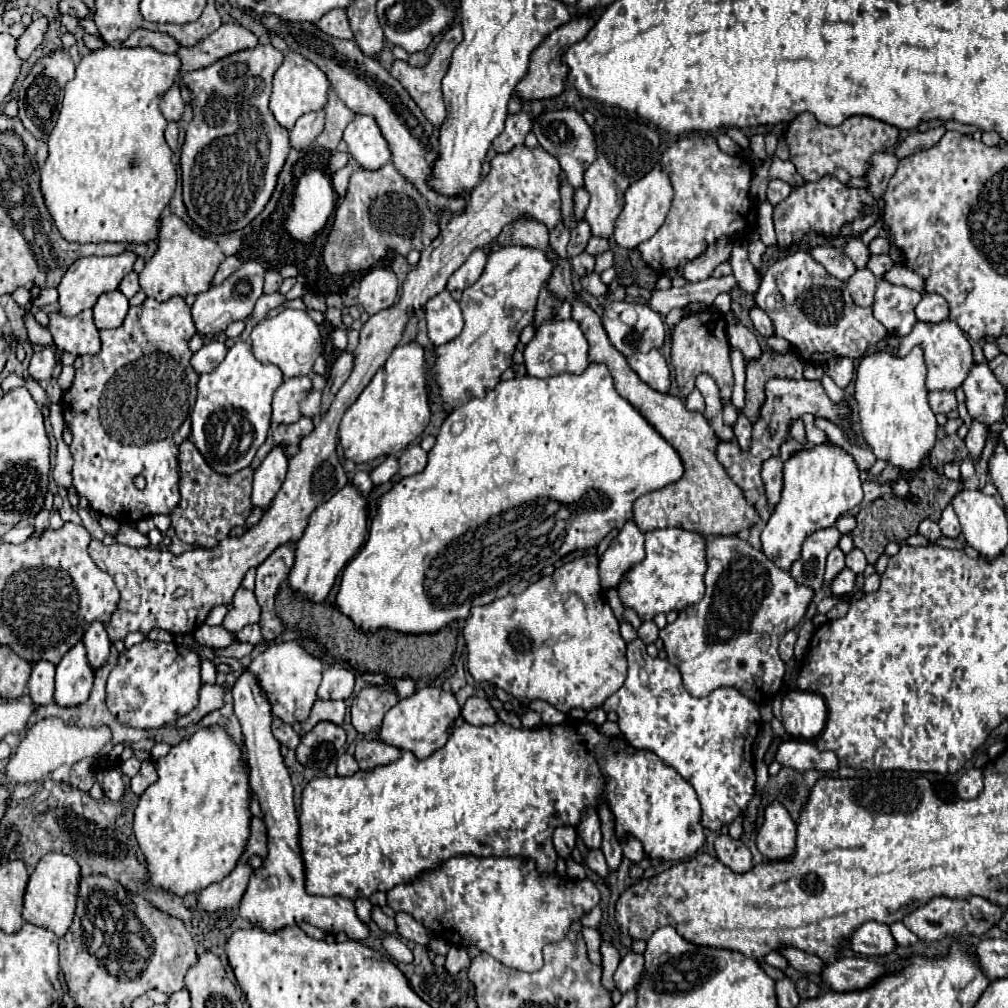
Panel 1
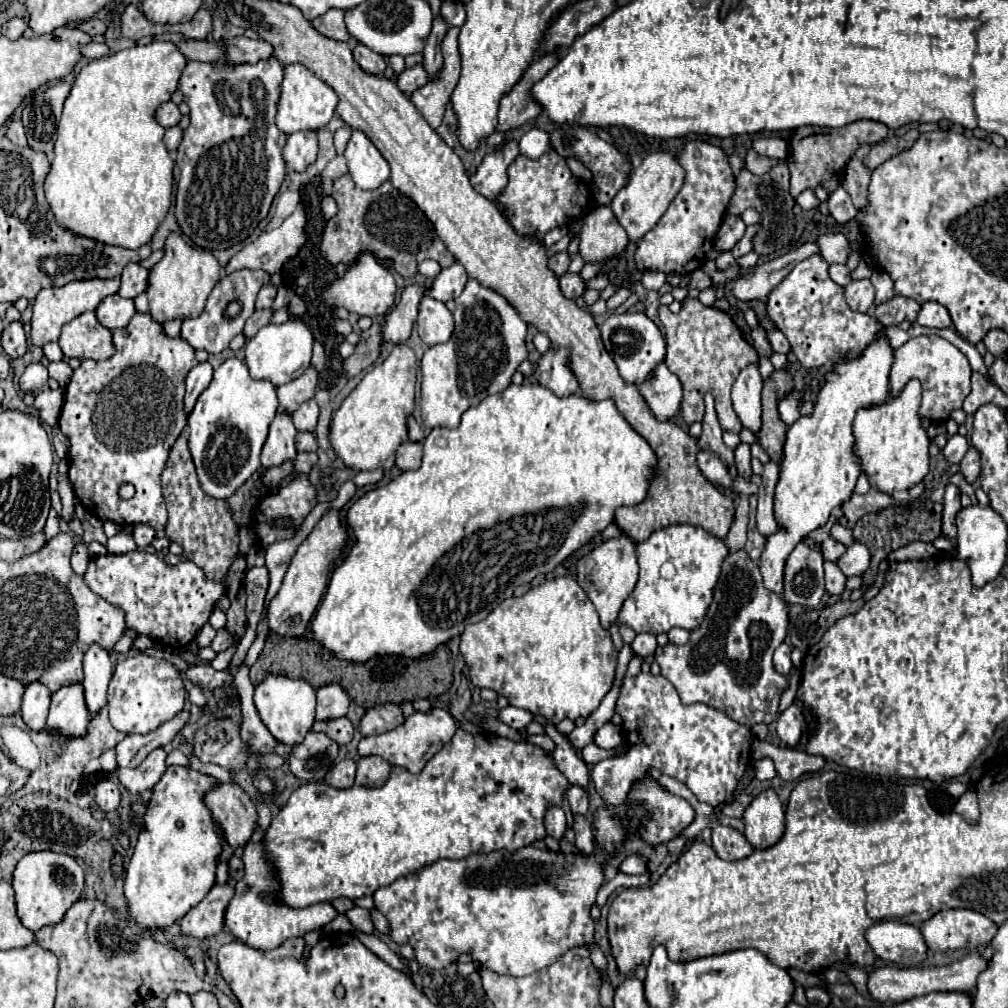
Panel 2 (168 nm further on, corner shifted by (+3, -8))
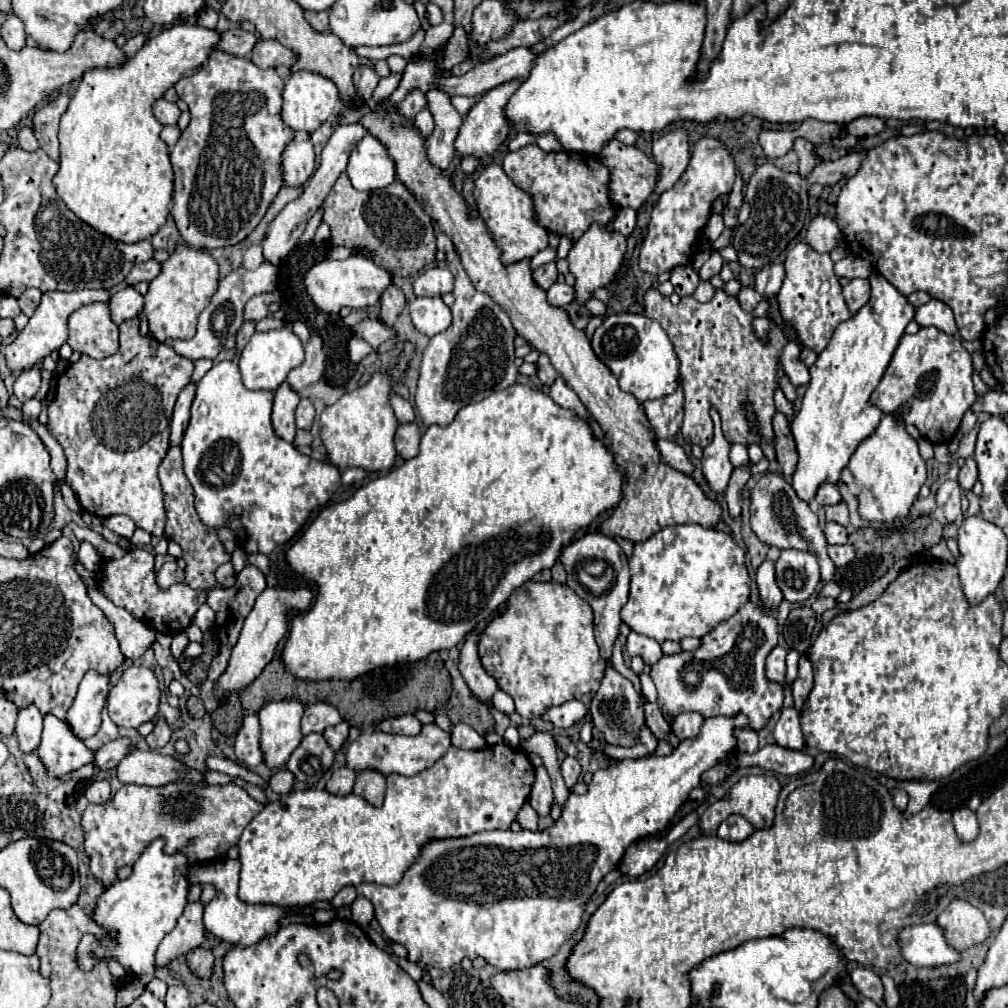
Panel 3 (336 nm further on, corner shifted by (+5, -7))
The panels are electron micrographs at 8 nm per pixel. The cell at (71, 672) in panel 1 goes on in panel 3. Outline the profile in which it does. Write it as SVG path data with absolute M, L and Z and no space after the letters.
M48 714L44 718L42 742L36 750L50 776L62 776L88 764L88 748L76 738L64 720Z

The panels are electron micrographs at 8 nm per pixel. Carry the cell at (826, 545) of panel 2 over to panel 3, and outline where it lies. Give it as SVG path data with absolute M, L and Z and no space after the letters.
M826 522L824 534L828 544L846 544L846 538L848 538L846 526L838 526L838 522Z

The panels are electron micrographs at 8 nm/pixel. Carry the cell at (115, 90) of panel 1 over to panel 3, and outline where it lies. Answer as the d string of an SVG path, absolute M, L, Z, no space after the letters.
M190 22L174 24L172 28L166 28L158 36L150 38L144 48L124 66L96 68L82 76L80 86L76 88L68 110L60 120L60 172L54 178L58 196L80 220L126 244L150 240L164 226L170 214L174 174L168 146L160 138L162 124L154 118L152 104L162 98L162 94L180 78L200 70L218 44L218 38L220 32L216 28L204 28Z

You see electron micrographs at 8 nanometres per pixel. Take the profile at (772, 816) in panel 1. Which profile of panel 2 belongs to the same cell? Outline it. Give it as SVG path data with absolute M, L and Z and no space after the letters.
M768 789L760 793L744 813L746 823L746 839L754 849L772 847L784 835L784 807L778 795Z

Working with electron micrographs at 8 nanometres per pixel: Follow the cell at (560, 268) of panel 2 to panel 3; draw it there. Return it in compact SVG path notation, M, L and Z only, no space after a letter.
M550 262L550 264L544 264L544 266L536 268L536 270L532 272L532 278L534 278L534 284L536 284L538 288L548 290L548 288L556 282L556 278L558 278L556 264L554 264L554 262Z

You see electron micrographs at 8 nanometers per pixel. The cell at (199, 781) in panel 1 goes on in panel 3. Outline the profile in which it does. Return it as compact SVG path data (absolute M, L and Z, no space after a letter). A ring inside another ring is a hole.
M154 840L146 852L134 864L132 876L108 886L94 902L92 920L98 924L104 934L96 938L94 934L84 934L76 948L76 964L80 970L92 970L100 960L110 962L118 960L128 976L148 984L154 980L154 954L162 938L172 932L178 916L186 906L186 894L190 888L188 882L188 860L184 854L166 856L162 852L164 842ZM108 932L114 932L114 938Z

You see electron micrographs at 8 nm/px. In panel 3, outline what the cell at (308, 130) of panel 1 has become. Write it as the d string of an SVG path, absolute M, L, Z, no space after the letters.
M292 140L282 154L282 182L288 188L304 186L314 172L314 148L308 140Z

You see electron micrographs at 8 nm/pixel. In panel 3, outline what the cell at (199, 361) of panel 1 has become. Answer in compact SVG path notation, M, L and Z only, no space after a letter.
M188 384L180 392L176 406L174 406L174 414L172 414L172 420L170 420L170 446L178 446L182 442L182 434L184 434L188 420L190 420L192 400L194 400L194 384Z

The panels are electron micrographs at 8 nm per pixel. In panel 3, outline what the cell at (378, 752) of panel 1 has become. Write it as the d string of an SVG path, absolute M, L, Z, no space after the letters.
M374 770L358 772L356 784L354 784L356 796L362 796L372 806L380 806L384 802L384 792L386 792L386 778L382 774L378 774Z

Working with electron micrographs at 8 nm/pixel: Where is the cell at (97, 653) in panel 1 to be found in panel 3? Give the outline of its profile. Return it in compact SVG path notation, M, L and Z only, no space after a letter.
M88 672L80 682L78 694L66 714L66 722L70 722L70 730L74 730L78 738L86 740L98 732L102 722L100 712L104 708L108 692L110 692L108 678L96 672Z

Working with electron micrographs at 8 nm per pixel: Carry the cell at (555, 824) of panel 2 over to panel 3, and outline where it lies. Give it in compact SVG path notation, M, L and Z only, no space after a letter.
M538 766L536 768L536 780L534 780L534 790L530 792L530 804L532 808L546 816L550 812L550 804L554 802L554 796L552 796L552 786L550 786L550 776L546 772L544 766Z

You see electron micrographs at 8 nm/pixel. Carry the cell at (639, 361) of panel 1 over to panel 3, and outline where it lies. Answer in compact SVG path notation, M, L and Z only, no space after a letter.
M678 388L674 394L670 394L666 398L650 400L644 404L644 412L658 438L674 440L674 436L680 432L682 414L684 414L682 404L684 404L682 388Z

